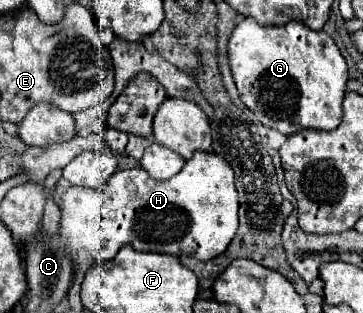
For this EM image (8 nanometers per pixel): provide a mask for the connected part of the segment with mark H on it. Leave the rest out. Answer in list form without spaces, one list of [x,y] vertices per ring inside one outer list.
[[[194,152],[192,160],[184,164],[182,172],[168,180],[154,180],[146,174],[144,168],[128,168],[110,176],[102,190],[68,186],[60,194],[58,208],[62,212],[60,236],[66,240],[64,252],[68,256],[84,252],[98,264],[112,260],[124,244],[132,244],[132,248],[140,252],[160,252],[174,256],[188,254],[198,260],[210,260],[228,248],[238,228],[238,192],[234,186],[232,166],[222,156],[212,152]]]

